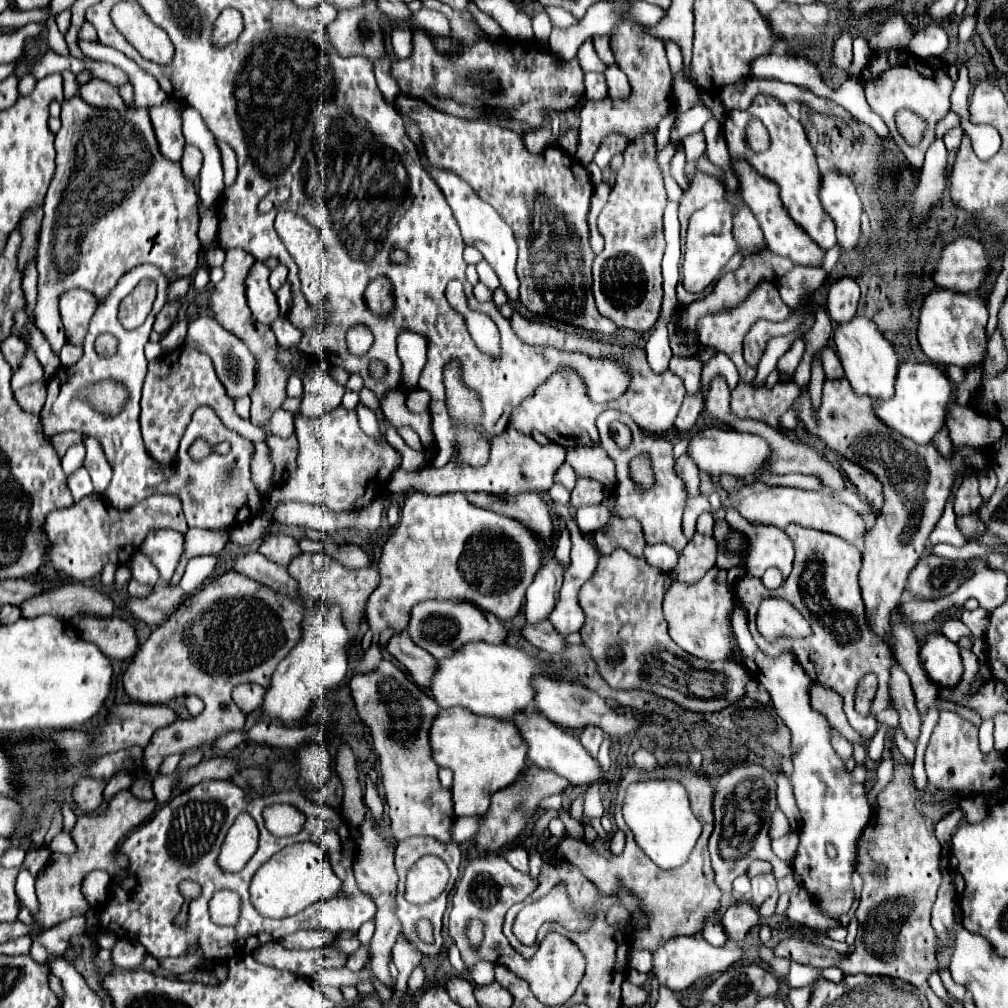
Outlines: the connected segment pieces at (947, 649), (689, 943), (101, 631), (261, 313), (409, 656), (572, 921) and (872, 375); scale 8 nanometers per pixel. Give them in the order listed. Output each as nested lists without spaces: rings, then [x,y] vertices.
[[[929,634],[921,652],[921,664],[933,684],[939,688],[957,688],[963,674],[959,646],[943,634]]]
[[[677,936],[653,953],[652,974],[658,979],[660,985],[666,986],[671,992],[683,992],[689,986],[693,986],[697,978],[705,978],[715,972],[725,972],[729,966],[741,960],[743,960],[743,952],[739,948],[733,948],[733,946],[715,948],[699,936],[697,938]]]
[[[77,614],[71,618],[71,622],[89,642],[95,642],[111,660],[131,660],[137,654],[139,640],[135,628],[123,618],[91,618]]]
[[[255,262],[245,278],[247,304],[261,324],[273,324],[279,316],[277,296],[269,286],[269,268],[263,262]]]
[[[407,632],[399,634],[399,636],[393,636],[389,640],[389,644],[385,646],[385,650],[397,658],[397,662],[401,666],[405,666],[405,670],[409,674],[413,674],[413,680],[429,690],[429,678],[433,678],[433,670],[437,670],[437,660],[423,648],[419,648]]]
[[[555,886],[545,898],[525,906],[513,924],[513,934],[525,946],[535,944],[537,930],[545,922],[557,922],[567,930],[581,930],[581,916],[571,908],[563,886]]]
[[[855,316],[851,322],[837,326],[833,340],[837,346],[837,354],[843,362],[845,378],[849,380],[855,394],[869,396],[873,400],[893,398],[899,360],[895,356],[893,346],[885,340],[885,336],[879,332],[879,328],[871,320],[863,316]]]

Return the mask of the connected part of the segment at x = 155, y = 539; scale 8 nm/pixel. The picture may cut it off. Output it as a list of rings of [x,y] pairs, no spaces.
[[[153,530],[147,534],[140,551],[156,566],[160,576],[174,574],[183,554],[183,534],[175,530]]]

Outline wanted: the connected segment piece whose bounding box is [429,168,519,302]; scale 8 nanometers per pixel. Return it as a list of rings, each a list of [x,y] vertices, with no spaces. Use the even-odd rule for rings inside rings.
[[[429,168],[433,180],[437,182],[437,186],[441,188],[441,192],[447,198],[447,204],[451,206],[455,220],[461,228],[463,240],[467,246],[477,248],[483,258],[491,264],[491,268],[497,272],[499,280],[501,280],[501,288],[505,290],[507,298],[511,302],[519,302],[519,280],[515,274],[515,260],[517,260],[517,244],[513,238],[511,228],[501,220],[501,216],[485,202],[481,202],[477,198],[477,194],[471,190],[471,186],[467,182],[461,182],[461,178],[457,178],[453,172],[447,170],[437,170],[437,168]]]

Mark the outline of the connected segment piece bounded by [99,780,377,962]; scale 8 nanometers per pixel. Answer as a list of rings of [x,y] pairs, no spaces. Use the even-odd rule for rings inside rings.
[[[203,780],[203,782],[195,784],[191,790],[183,792],[181,796],[177,796],[177,798],[173,798],[171,802],[167,802],[165,806],[161,806],[143,826],[139,826],[139,830],[133,830],[133,832],[117,846],[117,854],[127,856],[127,858],[129,858],[129,866],[123,870],[123,878],[113,882],[113,888],[121,886],[123,880],[127,880],[127,878],[129,878],[129,880],[135,880],[135,888],[133,888],[133,892],[129,892],[129,900],[127,900],[127,906],[125,906],[125,908],[111,908],[111,904],[105,904],[105,908],[101,908],[99,924],[101,924],[103,930],[115,934],[117,938],[131,938],[131,940],[141,942],[141,944],[149,950],[149,954],[153,954],[153,956],[181,956],[181,954],[187,954],[187,952],[191,952],[191,950],[201,950],[201,954],[203,954],[205,960],[217,962],[217,960],[221,960],[221,958],[217,956],[217,952],[221,952],[221,950],[219,950],[221,946],[239,946],[239,942],[243,940],[243,946],[241,946],[241,948],[235,948],[235,950],[239,950],[239,952],[243,952],[243,954],[249,954],[251,950],[255,950],[255,948],[259,948],[259,946],[265,946],[265,944],[271,944],[271,942],[279,942],[283,936],[293,934],[293,932],[297,932],[297,930],[327,930],[327,932],[331,932],[331,934],[335,934],[335,936],[341,934],[341,932],[357,934],[359,928],[361,928],[365,922],[373,920],[375,914],[377,914],[377,906],[375,906],[373,898],[371,898],[369,894],[365,894],[365,892],[357,886],[357,882],[355,882],[355,876],[353,876],[355,840],[353,840],[353,836],[351,836],[347,824],[345,824],[345,820],[339,818],[339,814],[337,814],[333,808],[329,808],[329,806],[325,806],[325,804],[315,804],[315,802],[311,802],[311,800],[307,800],[307,798],[303,798],[301,794],[295,794],[295,792],[281,792],[281,794],[271,796],[271,798],[267,798],[267,800],[263,800],[263,798],[247,800],[243,788],[239,788],[239,786],[231,784],[231,782],[225,782],[225,780]],[[273,802],[275,802],[275,804],[291,804],[291,806],[295,806],[299,812],[303,812],[303,814],[305,814],[305,826],[303,826],[303,830],[297,832],[297,834],[293,834],[293,836],[289,836],[289,838],[277,838],[277,840],[273,840],[275,836],[265,828],[265,820],[263,820],[263,816],[261,816],[261,810],[267,808],[267,806],[271,806]],[[247,808],[253,808],[253,818],[255,818],[255,822],[257,822],[258,829],[261,830],[258,843],[259,848],[253,855],[253,858],[249,860],[249,864],[247,864],[241,872],[221,872],[219,866],[217,866],[217,856],[219,856],[223,838],[225,838],[227,830],[231,828],[233,820],[239,816],[239,812],[243,812],[243,810],[247,810]],[[305,840],[317,842],[317,844],[321,844],[321,846],[327,850],[335,874],[343,880],[343,886],[345,886],[347,896],[345,896],[345,898],[335,898],[335,900],[317,902],[315,906],[305,908],[299,916],[293,916],[293,918],[283,918],[283,920],[263,918],[263,916],[253,908],[253,904],[249,902],[249,884],[251,884],[251,878],[253,878],[255,870],[257,870],[259,866],[263,866],[273,854],[277,854],[279,850],[283,850],[285,846],[297,844],[297,842],[305,842]],[[181,880],[195,880],[195,882],[199,882],[201,888],[203,888],[201,898],[199,898],[199,900],[193,900],[193,902],[189,904],[189,920],[187,920],[185,926],[173,924],[173,920],[175,920],[175,916],[181,912],[181,904],[183,904],[183,898],[181,898],[181,894],[179,894],[179,890],[177,890],[177,884],[179,884]],[[219,890],[233,890],[233,892],[237,892],[237,894],[241,896],[241,914],[239,914],[239,922],[237,922],[235,926],[219,926],[219,924],[215,924],[215,922],[209,918],[209,900],[211,900],[213,894],[219,892]]]

